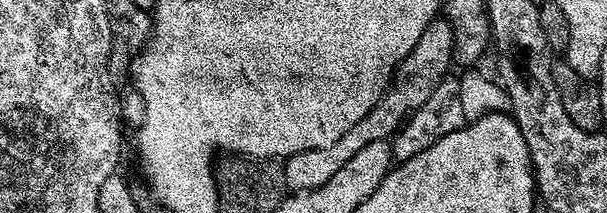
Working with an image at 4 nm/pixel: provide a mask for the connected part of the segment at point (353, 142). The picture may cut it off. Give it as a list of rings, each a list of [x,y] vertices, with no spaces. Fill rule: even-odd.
[[[446,19],[431,21],[429,27],[425,27],[425,35],[417,39],[417,47],[413,47],[413,51],[409,51],[409,55],[405,55],[402,63],[395,68],[391,86],[387,88],[377,107],[373,107],[373,111],[369,111],[369,115],[365,115],[361,123],[349,127],[349,131],[345,131],[345,135],[337,139],[337,143],[329,143],[329,147],[294,153],[282,162],[288,190],[291,193],[304,193],[322,187],[368,143],[377,143],[394,137],[403,128],[407,118],[419,110],[421,103],[425,103],[425,99],[429,99],[429,95],[433,95],[433,91],[437,91],[437,87],[448,76],[447,68],[452,68],[454,55],[455,44],[451,24]]]

